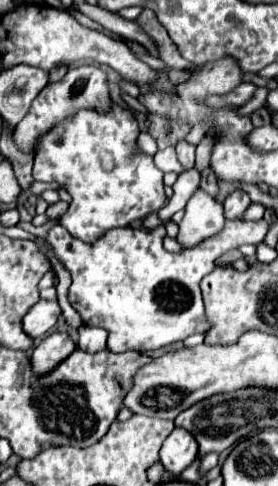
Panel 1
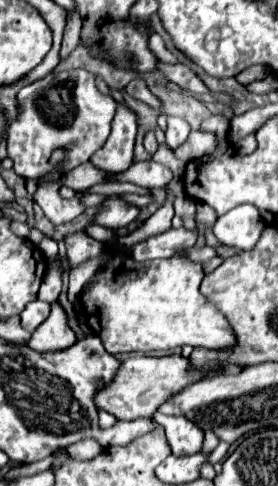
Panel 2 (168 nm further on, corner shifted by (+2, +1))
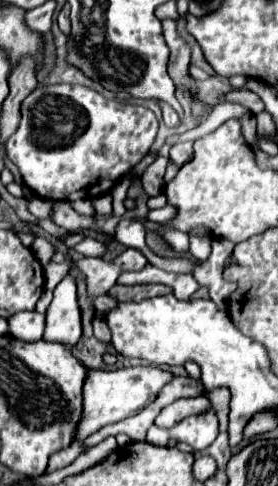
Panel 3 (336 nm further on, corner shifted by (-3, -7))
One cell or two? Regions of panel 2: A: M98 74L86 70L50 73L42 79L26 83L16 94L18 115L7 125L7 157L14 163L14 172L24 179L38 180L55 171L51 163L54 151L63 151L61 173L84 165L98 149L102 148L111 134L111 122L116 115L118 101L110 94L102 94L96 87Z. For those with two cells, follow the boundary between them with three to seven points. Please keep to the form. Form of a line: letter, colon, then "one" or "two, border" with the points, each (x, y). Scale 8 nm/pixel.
A: one

